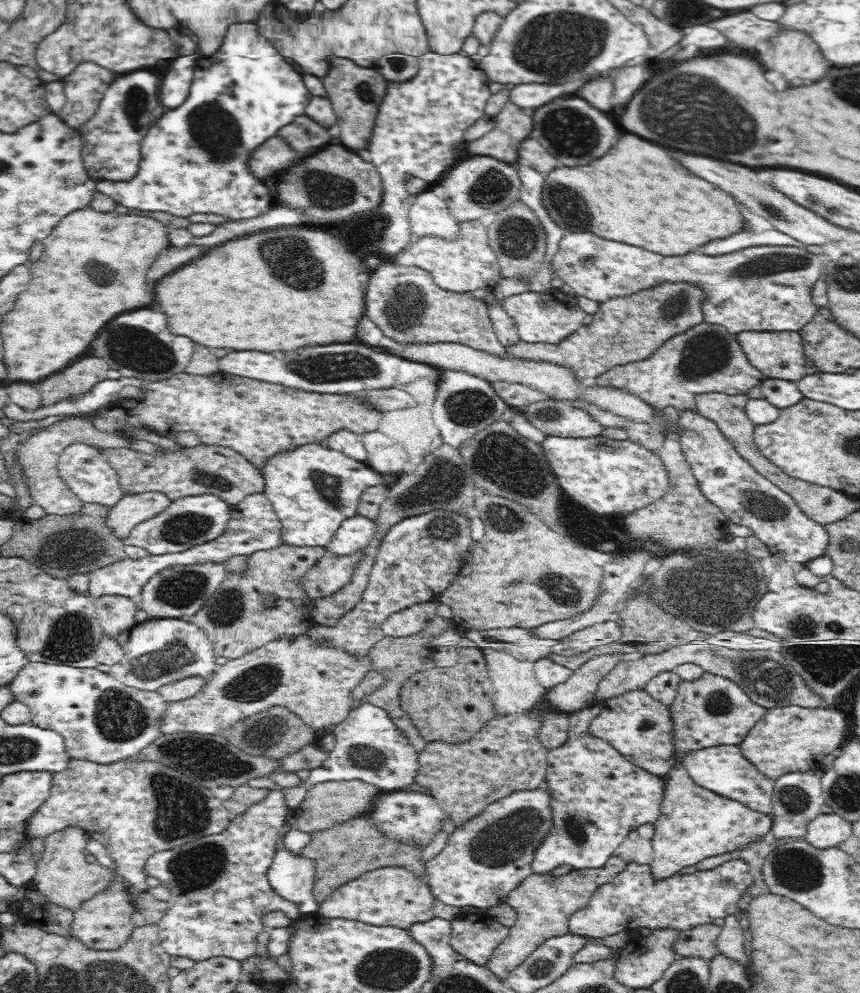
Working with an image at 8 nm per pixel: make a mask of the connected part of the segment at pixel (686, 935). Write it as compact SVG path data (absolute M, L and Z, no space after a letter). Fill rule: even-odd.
M714 923L680 931L674 952L677 957L698 957L709 962L720 954L715 943L720 931L721 927Z

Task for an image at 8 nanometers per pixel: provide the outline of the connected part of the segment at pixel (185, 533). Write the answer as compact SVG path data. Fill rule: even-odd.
M212 493L178 497L162 512L134 525L121 541L124 545L144 548L150 555L181 553L222 536L233 516L233 509L233 506Z

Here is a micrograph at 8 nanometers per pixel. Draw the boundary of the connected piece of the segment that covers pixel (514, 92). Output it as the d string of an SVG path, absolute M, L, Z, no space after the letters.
M530 83L515 85L509 91L509 100L516 107L537 109L551 100L569 95L563 84Z

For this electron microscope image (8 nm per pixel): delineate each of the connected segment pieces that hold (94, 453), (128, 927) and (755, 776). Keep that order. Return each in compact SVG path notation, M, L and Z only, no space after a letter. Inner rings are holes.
M82 442L68 445L59 452L57 464L58 477L84 503L114 506L126 492L119 488L119 479L115 470L102 458L97 447Z
M115 873L114 879L110 882L110 888L94 894L86 902L82 902L80 908L73 914L72 936L80 939L89 949L103 951L119 949L135 929L132 914L137 911L138 894L140 894L140 890Z
M722 745L695 751L682 757L680 761L687 770L689 778L698 787L705 788L706 791L715 792L724 798L735 800L743 806L750 808L750 811L771 816L773 806L771 796L774 790L775 780L758 771L756 767L745 757L738 745Z

